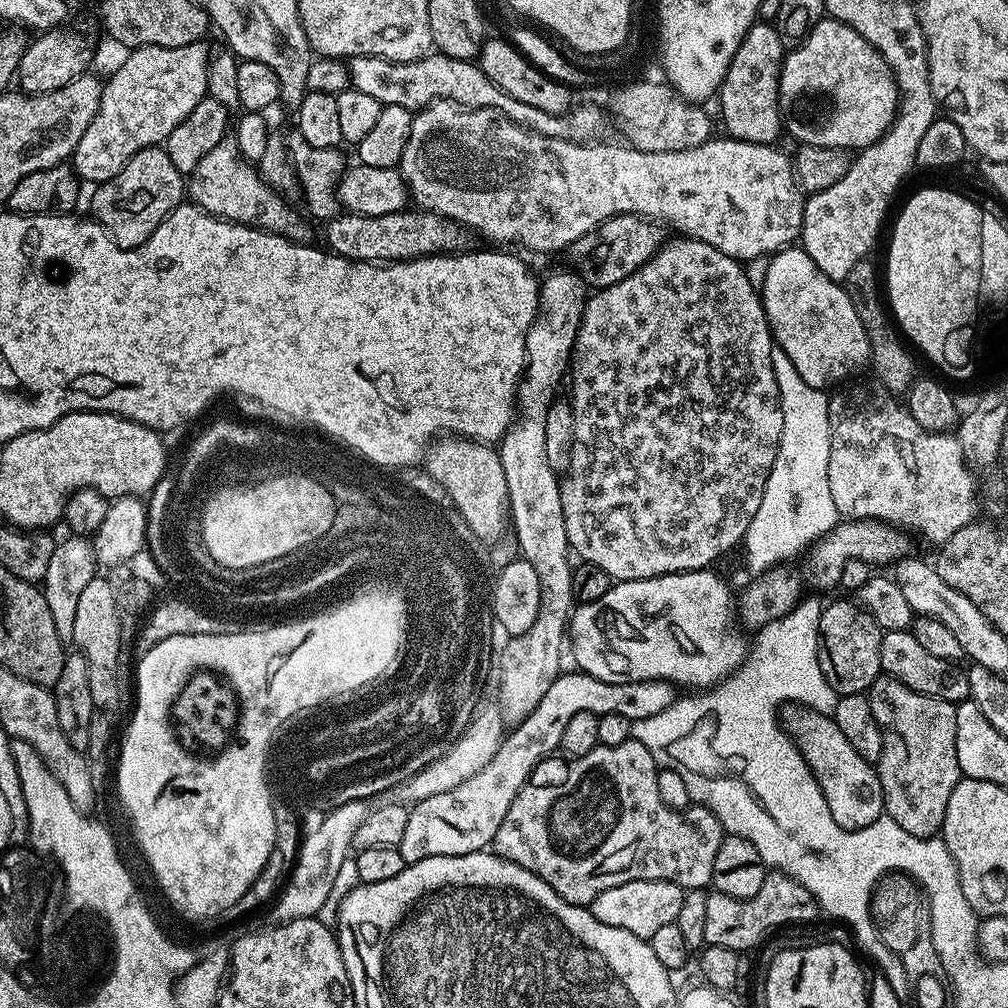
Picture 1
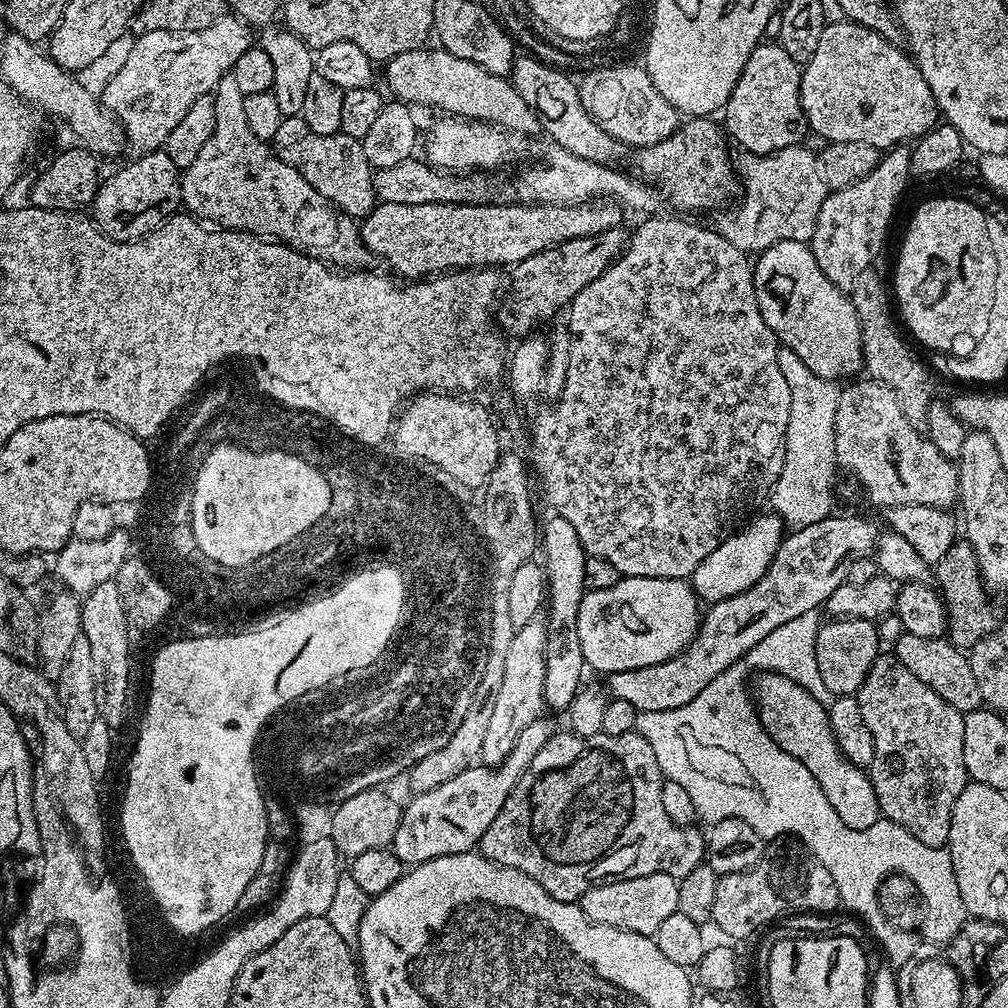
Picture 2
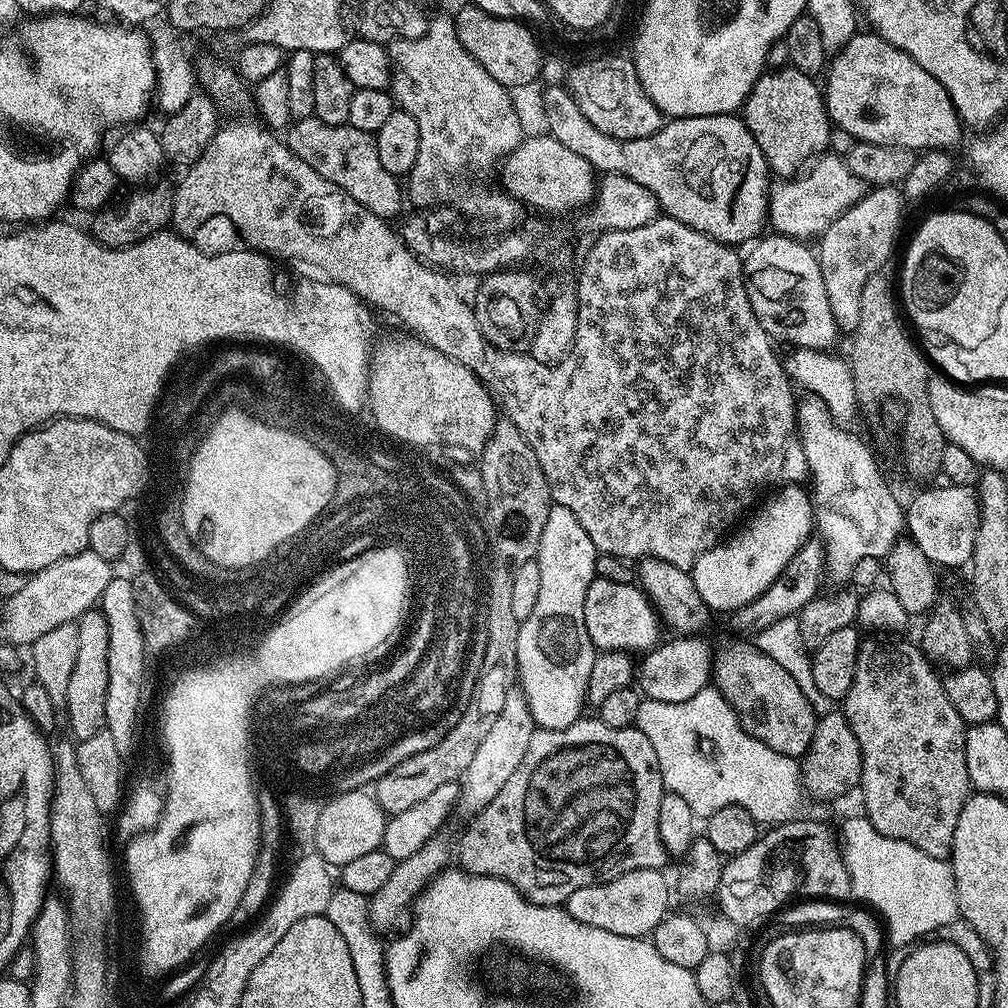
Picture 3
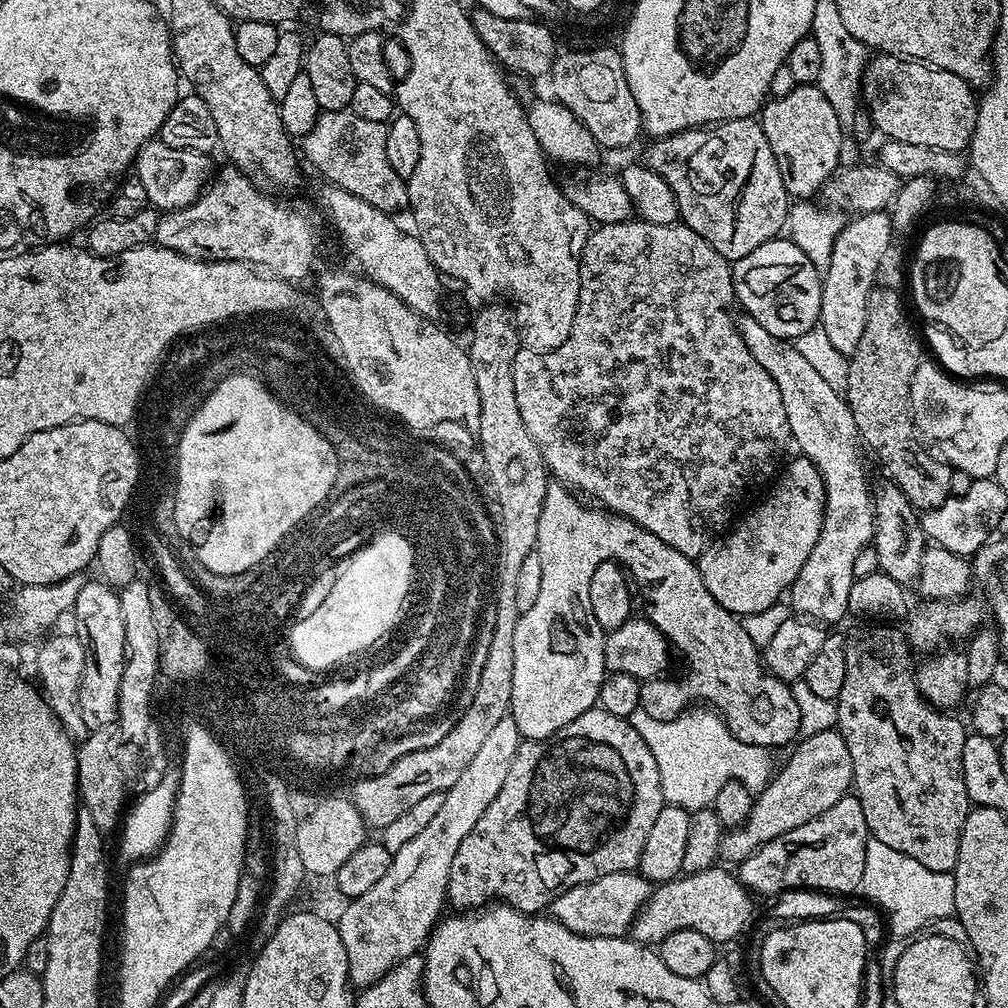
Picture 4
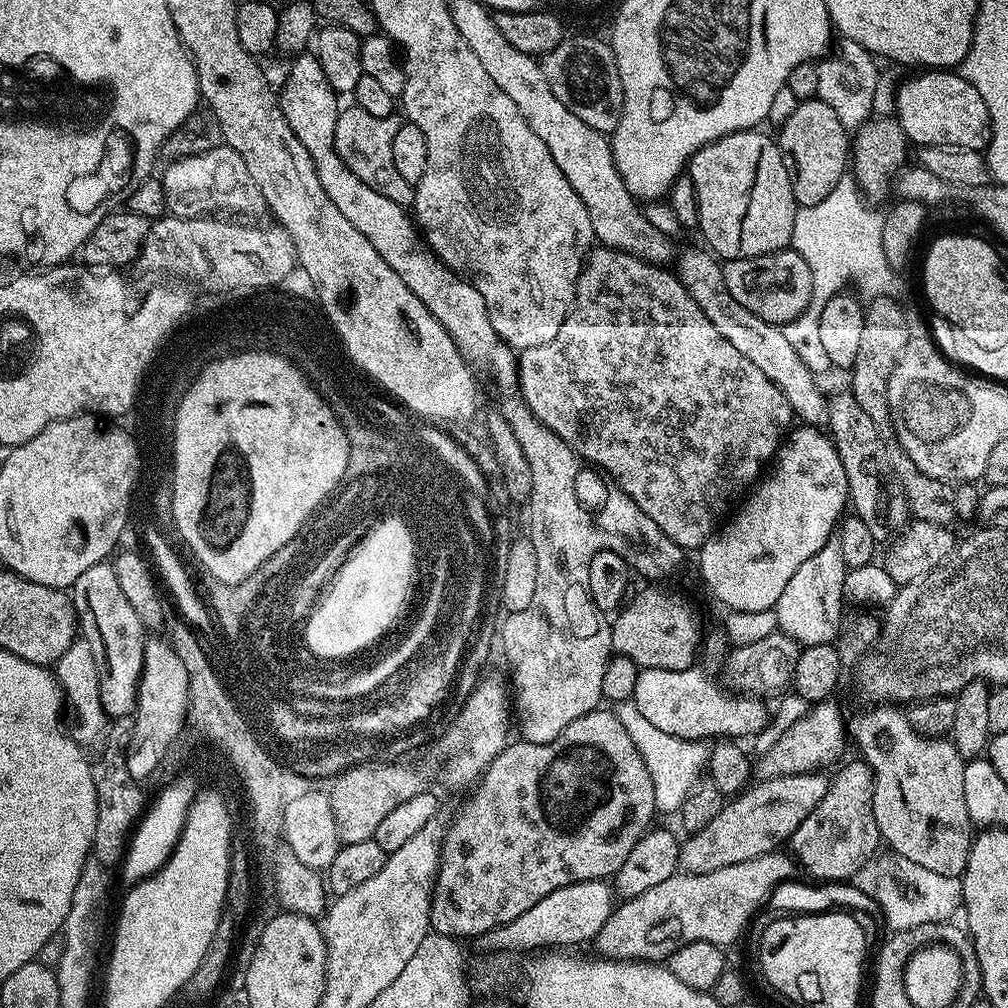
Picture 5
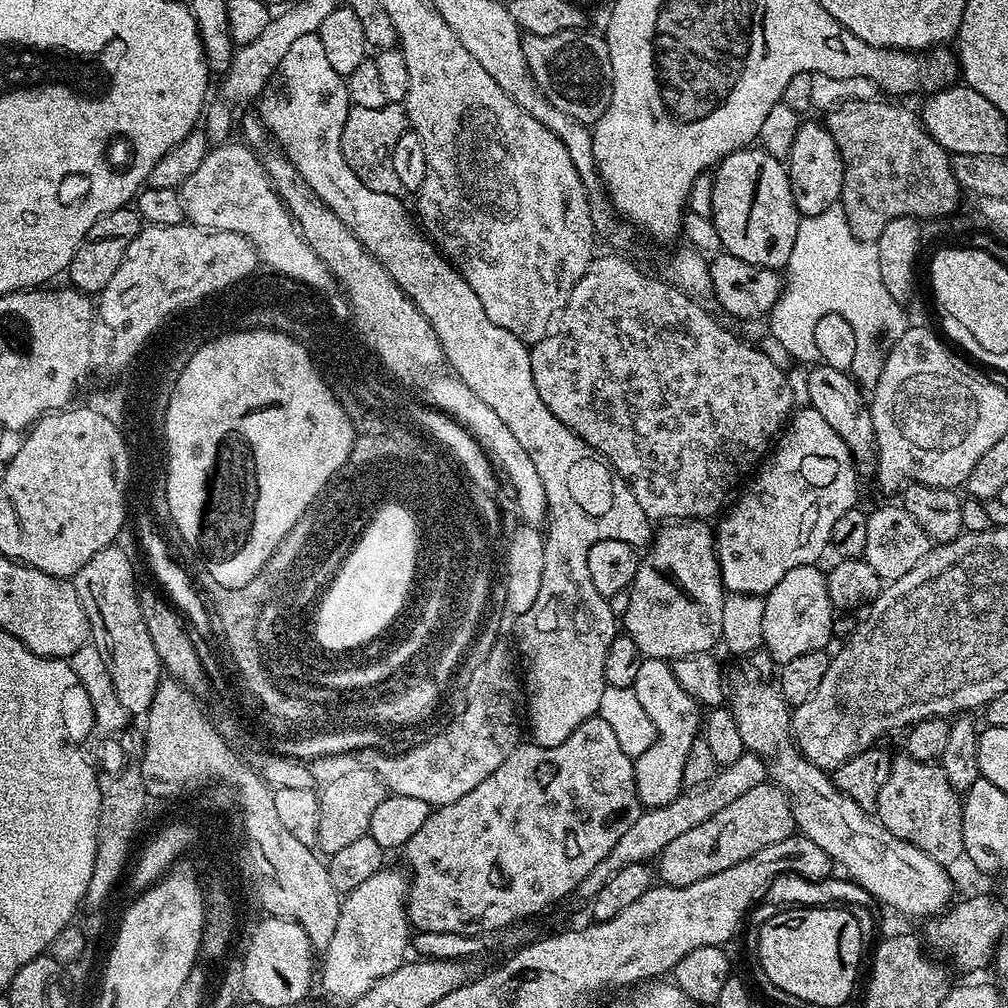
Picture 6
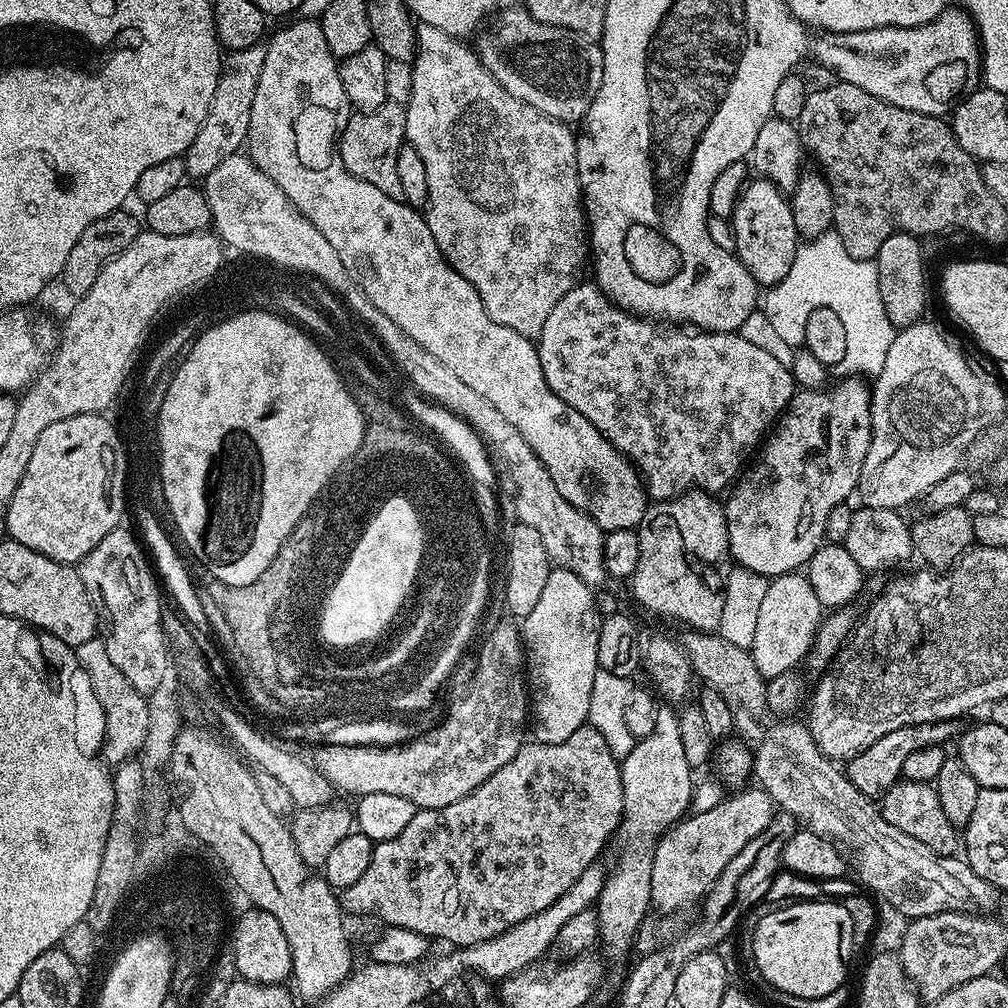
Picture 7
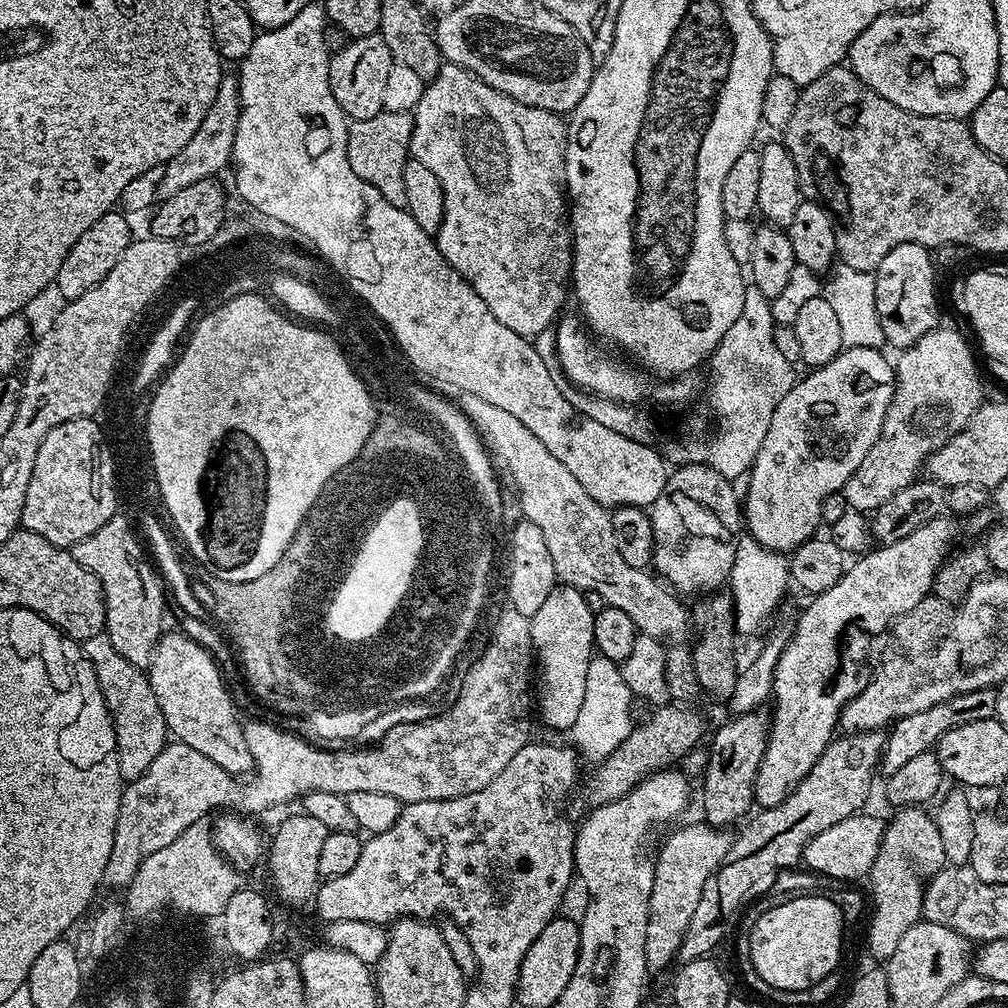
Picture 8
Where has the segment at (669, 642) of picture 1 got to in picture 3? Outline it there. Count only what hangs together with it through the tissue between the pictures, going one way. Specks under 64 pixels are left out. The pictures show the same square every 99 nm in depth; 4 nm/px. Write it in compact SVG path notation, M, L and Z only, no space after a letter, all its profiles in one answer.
M599 578L593 580L592 585L586 590L584 618L592 644L600 652L636 654L639 648L644 648L643 650L655 648L661 639L662 621L653 608L652 601L636 584L610 582Z

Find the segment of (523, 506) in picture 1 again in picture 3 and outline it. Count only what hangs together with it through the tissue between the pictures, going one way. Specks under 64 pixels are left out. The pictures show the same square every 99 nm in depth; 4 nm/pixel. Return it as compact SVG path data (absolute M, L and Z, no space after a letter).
M510 690L506 694L506 702L502 702L500 712L494 717L490 730L486 730L486 738L478 750L474 750L474 758L470 758L470 766L466 766L462 777L462 804L471 810L484 808L506 786L506 781L514 770L518 770L518 762L522 762L522 754L526 754L526 746L534 731L530 706L524 693Z

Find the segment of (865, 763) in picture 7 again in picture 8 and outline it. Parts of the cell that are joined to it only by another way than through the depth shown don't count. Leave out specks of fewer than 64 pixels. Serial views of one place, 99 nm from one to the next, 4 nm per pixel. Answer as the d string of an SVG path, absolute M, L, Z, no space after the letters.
M990 688L967 692L950 698L947 702L938 702L938 706L930 706L930 710L918 710L918 714L910 714L887 729L884 752L880 755L879 771L885 777L890 777L894 774L894 770L898 770L903 763L910 762L910 758L915 758L917 754L923 752L933 751L936 743L942 738L942 734L958 726L966 726L970 722L993 719L995 714L996 694Z

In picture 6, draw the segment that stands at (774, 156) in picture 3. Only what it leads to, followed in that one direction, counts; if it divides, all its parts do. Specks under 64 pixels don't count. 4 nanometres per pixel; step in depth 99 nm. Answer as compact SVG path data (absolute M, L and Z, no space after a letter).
M801 123L794 134L786 159L790 190L794 194L794 206L801 217L822 214L822 210L830 210L840 203L842 194L842 178L844 167L838 154L838 146L834 138L830 138L830 130L823 124Z

